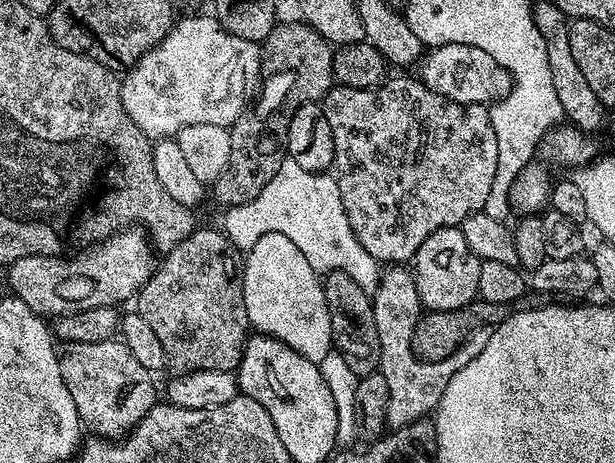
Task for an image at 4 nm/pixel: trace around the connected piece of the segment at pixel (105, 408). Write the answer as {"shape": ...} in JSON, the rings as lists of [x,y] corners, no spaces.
{"shape":[[[123,339],[70,344],[59,353],[59,358],[62,378],[74,398],[81,425],[97,437],[123,437],[158,402],[153,373],[132,356]]]}

